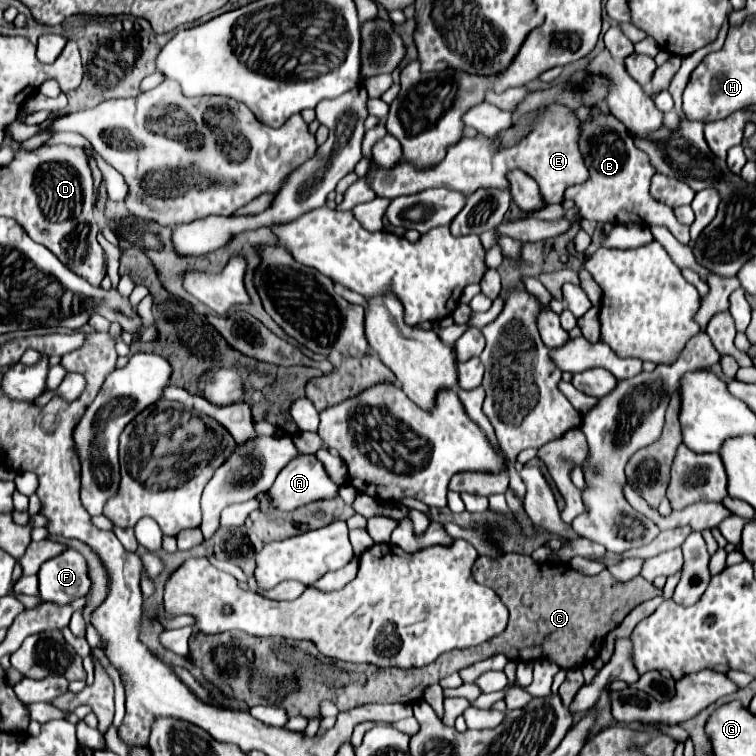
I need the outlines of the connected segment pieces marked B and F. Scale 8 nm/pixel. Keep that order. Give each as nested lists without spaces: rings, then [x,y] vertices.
[[[591,110],[591,118],[581,122],[579,150],[587,162],[589,180],[569,186],[565,190],[565,200],[573,200],[587,220],[609,224],[633,222],[645,226],[661,224],[667,226],[681,244],[689,244],[689,226],[675,218],[671,206],[655,200],[649,194],[651,178],[657,174],[657,170],[647,160],[647,154],[639,152],[627,128],[611,112],[603,114],[601,110]]]
[[[65,550],[63,554],[47,560],[39,570],[39,596],[45,602],[55,602],[65,606],[75,598],[89,594],[89,576],[85,558],[75,550]]]

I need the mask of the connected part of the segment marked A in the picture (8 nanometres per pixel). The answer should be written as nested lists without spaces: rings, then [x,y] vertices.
[[[297,456],[279,472],[269,490],[273,506],[287,512],[311,502],[333,500],[337,494],[339,486],[329,478],[315,456]]]

